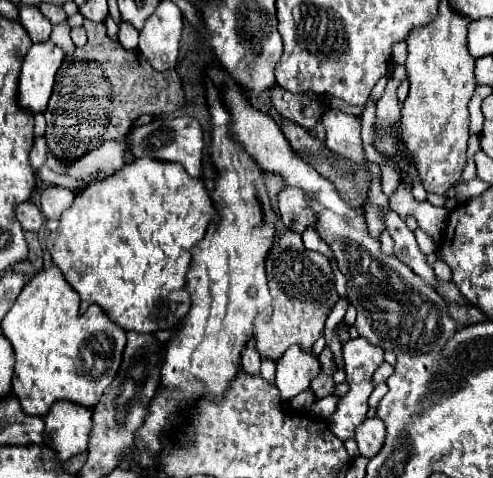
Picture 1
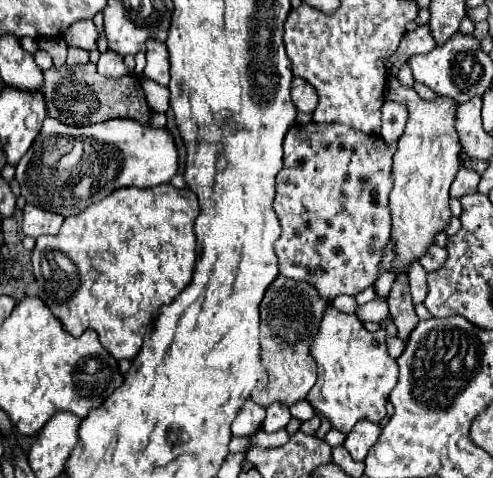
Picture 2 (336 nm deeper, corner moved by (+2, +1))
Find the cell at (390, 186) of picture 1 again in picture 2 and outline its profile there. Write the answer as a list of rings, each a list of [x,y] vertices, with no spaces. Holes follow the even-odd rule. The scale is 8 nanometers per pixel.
[[[399,274],[399,278],[395,280],[391,294],[387,296],[387,304],[389,304],[391,318],[393,318],[395,326],[399,328],[399,338],[401,340],[409,338],[409,330],[413,330],[413,326],[417,326],[419,318],[417,318],[413,302],[411,302],[407,274]]]

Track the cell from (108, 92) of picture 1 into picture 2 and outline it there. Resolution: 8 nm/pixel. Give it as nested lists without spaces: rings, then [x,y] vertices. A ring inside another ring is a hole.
[[[93,62],[81,66],[65,64],[63,68],[45,70],[43,76],[45,76],[43,94],[47,102],[47,114],[63,124],[85,126],[85,124],[99,124],[111,118],[133,118],[143,126],[149,124],[151,108],[135,76],[127,74],[121,78],[107,78],[97,72],[97,66]]]

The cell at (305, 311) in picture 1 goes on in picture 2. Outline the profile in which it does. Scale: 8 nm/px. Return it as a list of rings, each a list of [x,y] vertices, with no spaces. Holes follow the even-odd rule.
[[[277,276],[271,282],[261,302],[261,358],[269,372],[269,384],[253,398],[257,404],[267,406],[271,402],[285,402],[291,406],[297,400],[305,400],[317,378],[317,366],[309,350],[327,306],[329,300],[307,280]]]

